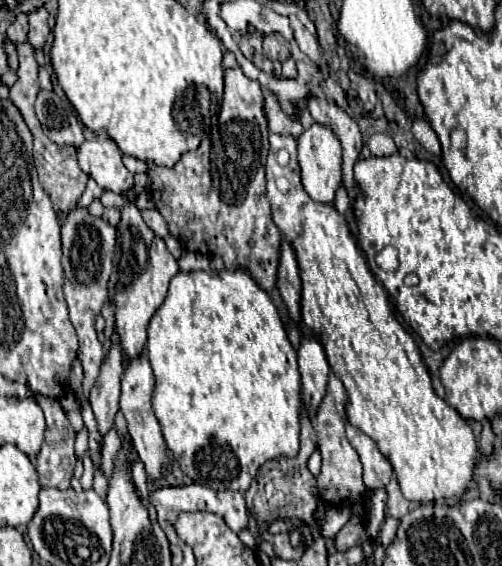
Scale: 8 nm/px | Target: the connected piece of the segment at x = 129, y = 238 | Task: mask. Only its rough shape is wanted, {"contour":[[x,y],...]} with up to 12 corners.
{"contour":[[130,201],[120,209],[114,271],[124,361],[146,347],[178,263]]}

